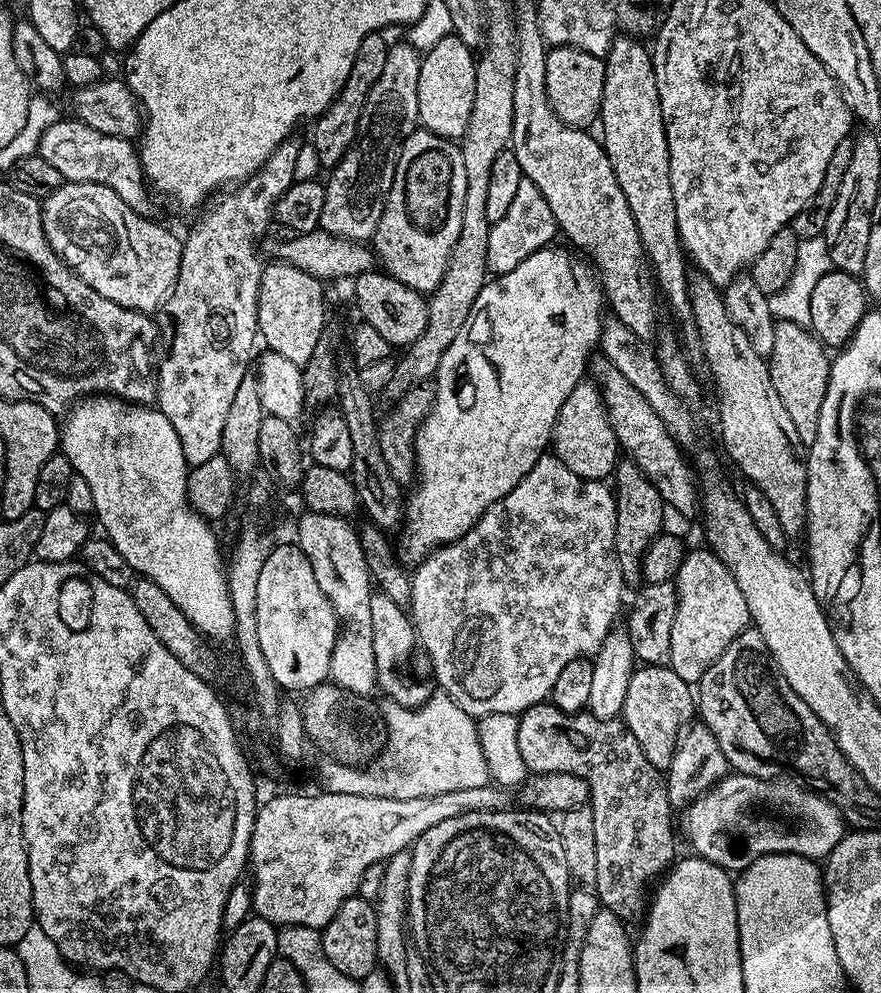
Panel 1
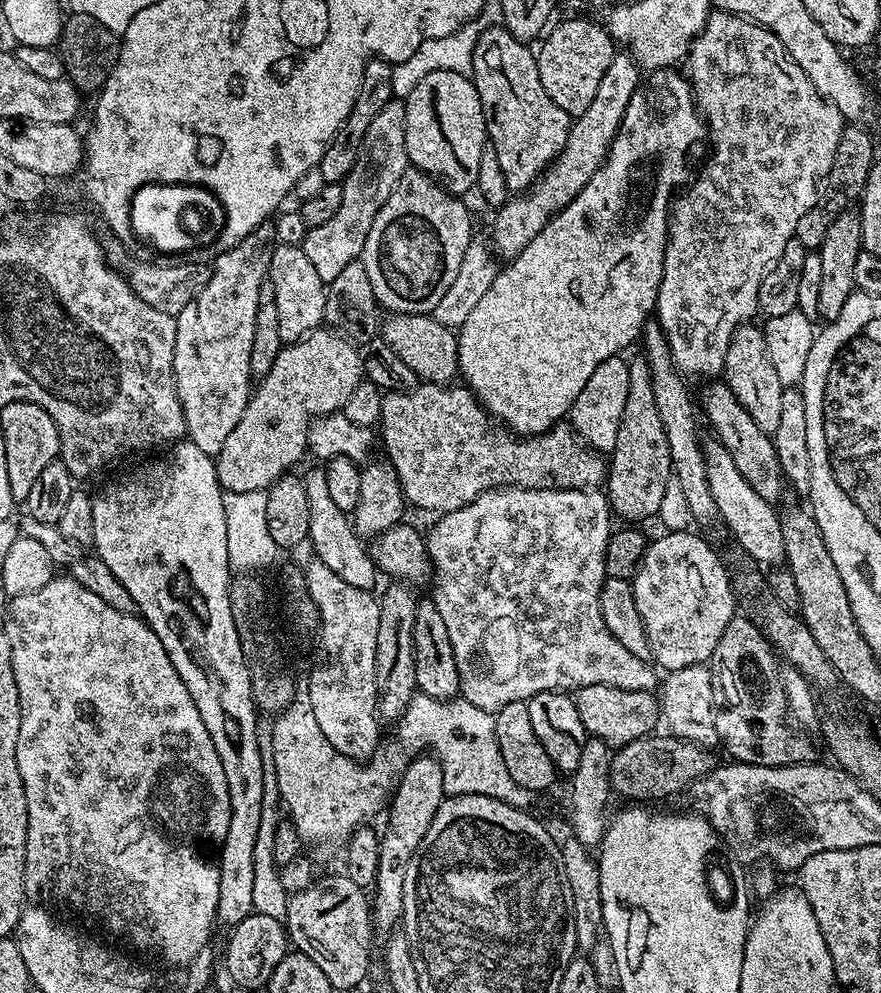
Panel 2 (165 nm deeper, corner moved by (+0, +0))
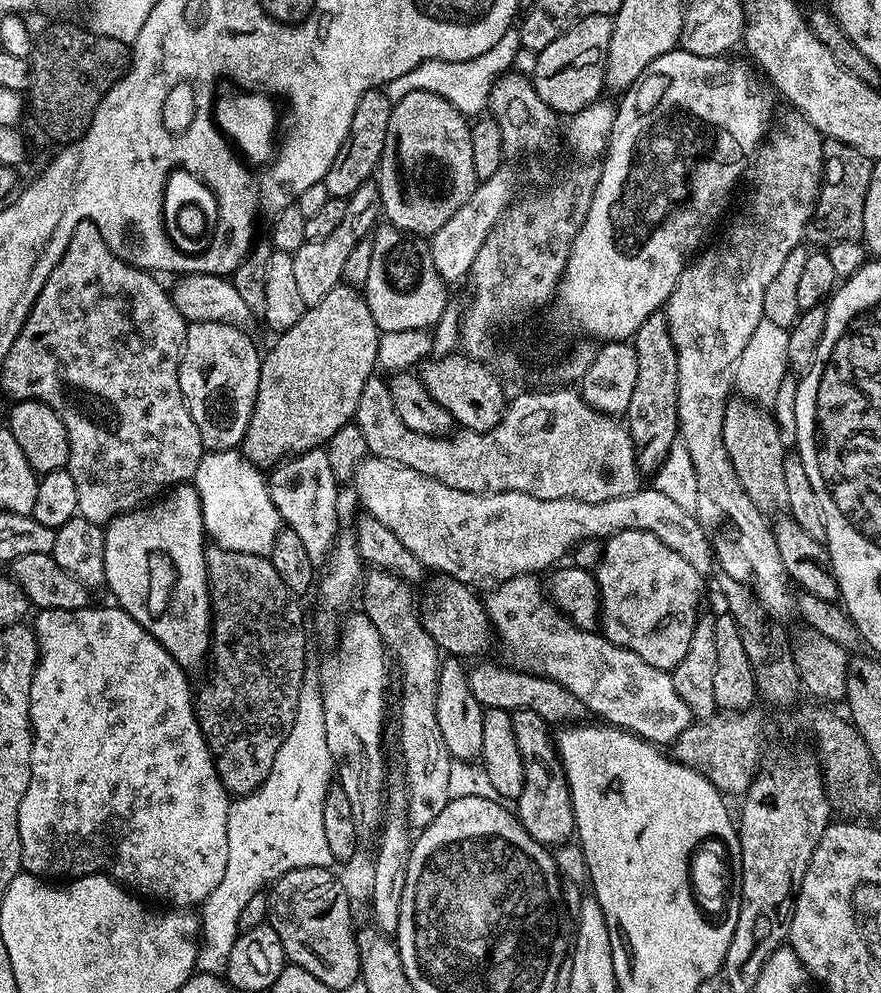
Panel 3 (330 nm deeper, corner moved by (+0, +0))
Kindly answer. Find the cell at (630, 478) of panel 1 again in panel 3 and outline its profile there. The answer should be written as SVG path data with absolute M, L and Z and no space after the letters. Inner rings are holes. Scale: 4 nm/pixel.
M663 311L650 314L634 337L638 354L638 378L626 413L626 427L636 443L636 464L641 473L655 474L678 438L678 354L670 338L668 317Z

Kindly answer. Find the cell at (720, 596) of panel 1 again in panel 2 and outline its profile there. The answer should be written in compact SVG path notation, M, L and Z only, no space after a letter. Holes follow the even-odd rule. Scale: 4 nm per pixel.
M692 530L682 532L665 531L664 536L660 536L657 540L653 539L648 545L648 549L644 552L642 562L638 566L636 575L632 577L630 583L632 585L632 597L636 603L638 614L644 623L644 629L648 635L648 645L652 648L652 660L655 661L665 673L673 672L674 670L682 670L686 666L694 666L695 664L708 664L711 661L714 650L718 646L718 638L722 638L722 630L726 630L726 626L731 622L733 616L738 612L738 601L736 594L732 590L732 580L730 572L724 569L724 564L720 561L720 556L703 540L700 536L695 536Z

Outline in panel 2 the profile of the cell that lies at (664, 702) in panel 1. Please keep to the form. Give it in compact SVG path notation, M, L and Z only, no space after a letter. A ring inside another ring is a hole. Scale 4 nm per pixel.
M582 686L575 689L574 699L578 706L578 718L582 718L584 731L589 737L601 740L612 750L626 746L643 736L653 735L657 731L656 720L658 724L662 716L657 697L652 692L642 690L618 690L614 686Z

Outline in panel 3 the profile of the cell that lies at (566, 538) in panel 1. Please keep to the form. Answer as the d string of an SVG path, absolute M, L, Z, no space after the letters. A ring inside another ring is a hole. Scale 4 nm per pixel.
M529 574L502 580L489 591L493 591L489 596L483 597L495 639L504 647L503 659L522 672L532 672L536 676L545 676L558 682L563 688L570 690L570 694L580 699L589 713L597 712L601 721L633 732L635 736L657 746L671 746L678 734L682 734L682 730L686 730L694 722L690 706L686 706L678 690L674 690L671 671L650 666L646 658L638 658L638 654L610 642L599 631L578 627L555 603L546 599L546 588L540 579L539 575Z

